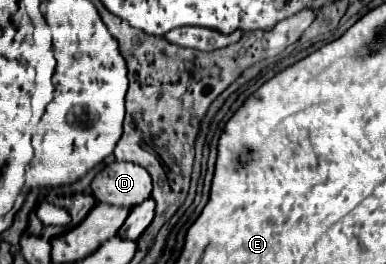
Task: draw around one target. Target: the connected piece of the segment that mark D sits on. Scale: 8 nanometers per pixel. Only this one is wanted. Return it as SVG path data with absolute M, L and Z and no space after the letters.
M114 161L106 165L92 181L92 191L98 201L134 207L152 193L150 173L128 161Z

